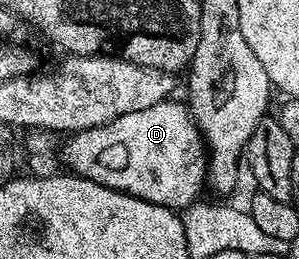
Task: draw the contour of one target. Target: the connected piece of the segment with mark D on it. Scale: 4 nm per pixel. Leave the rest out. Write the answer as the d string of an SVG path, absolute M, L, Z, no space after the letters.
M168 100L161 104L153 104L153 108L141 108L141 112L125 112L125 116L117 116L117 120L113 120L109 124L101 124L97 128L89 128L88 130L77 130L70 135L71 138L63 146L63 158L61 154L61 162L63 162L68 171L73 174L80 174L82 178L93 180L97 184L101 184L105 188L113 188L125 192L134 198L141 200L149 200L153 204L161 204L165 208L182 212L189 206L194 206L200 201L199 193L205 190L205 183L207 180L207 172L209 169L209 150L205 145L205 139L202 130L199 129L194 118L191 116L191 111L186 105L183 106L176 100Z

